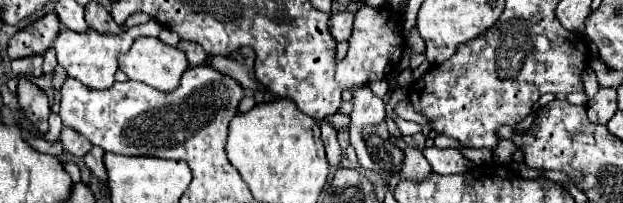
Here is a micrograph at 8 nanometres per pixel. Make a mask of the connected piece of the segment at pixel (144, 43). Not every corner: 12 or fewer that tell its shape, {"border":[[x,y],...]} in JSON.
{"border":[[136,38],[118,56],[130,80],[170,92],[188,68],[182,50]]}

